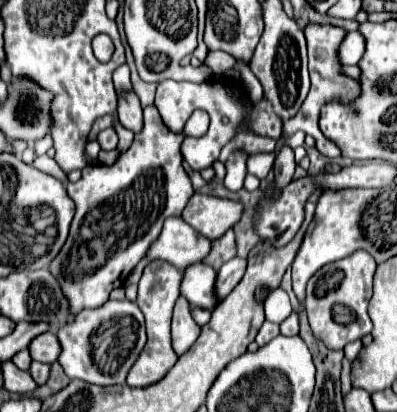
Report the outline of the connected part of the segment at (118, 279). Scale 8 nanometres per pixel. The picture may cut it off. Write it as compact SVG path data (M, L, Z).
M144 107L144 127L140 133L136 133L132 147L122 153L114 165L86 165L82 169L80 181L68 183L68 195L76 203L76 215L64 247L50 263L50 273L56 277L72 313L78 313L86 307L100 307L100 303L106 303L110 292L124 285L128 273L146 255L152 241L156 241L164 219L170 215L180 215L188 199L194 195L192 183L182 167L180 143L182 135L176 135L164 127L164 121L160 119L156 107Z

